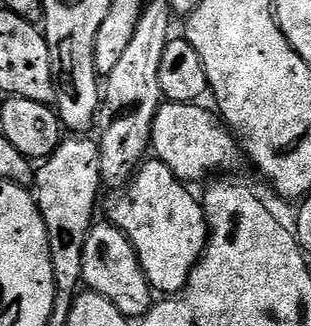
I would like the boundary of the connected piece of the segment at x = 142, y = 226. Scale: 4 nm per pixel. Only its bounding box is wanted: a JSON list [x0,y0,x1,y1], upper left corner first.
[109,161,209,296]

